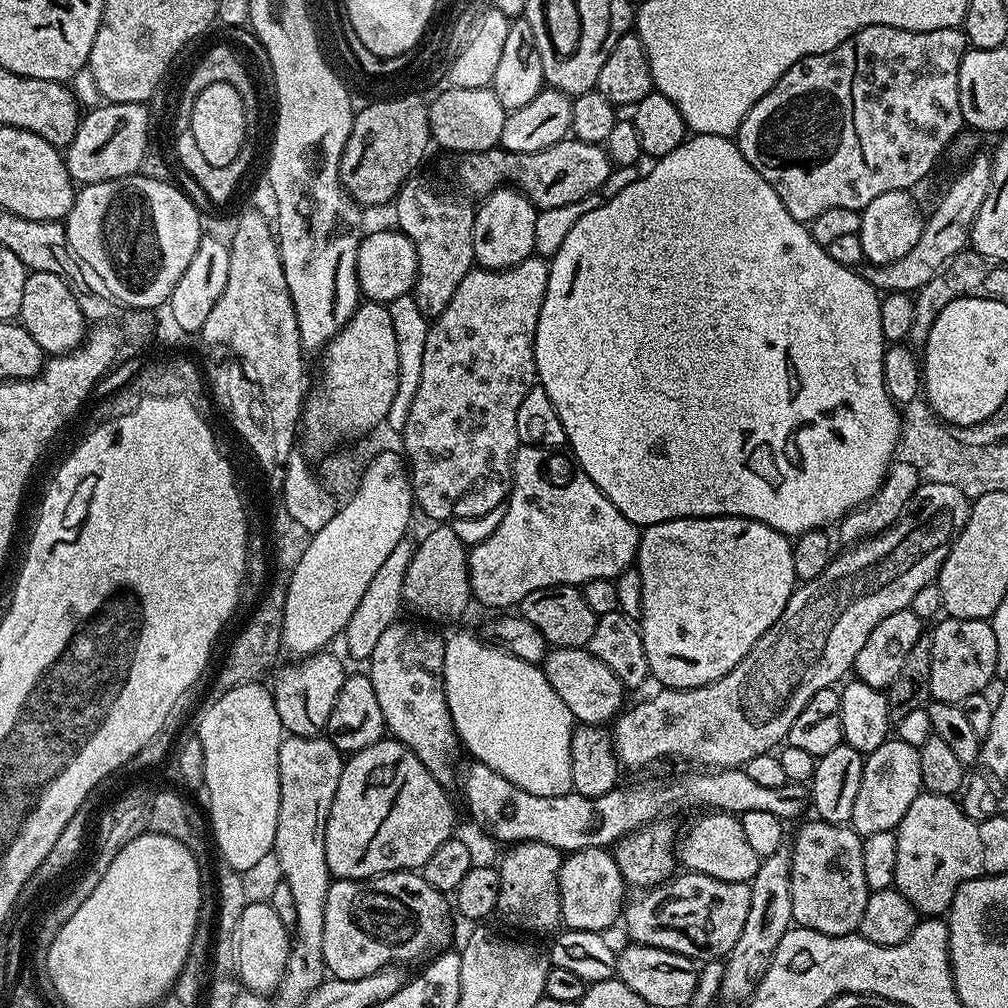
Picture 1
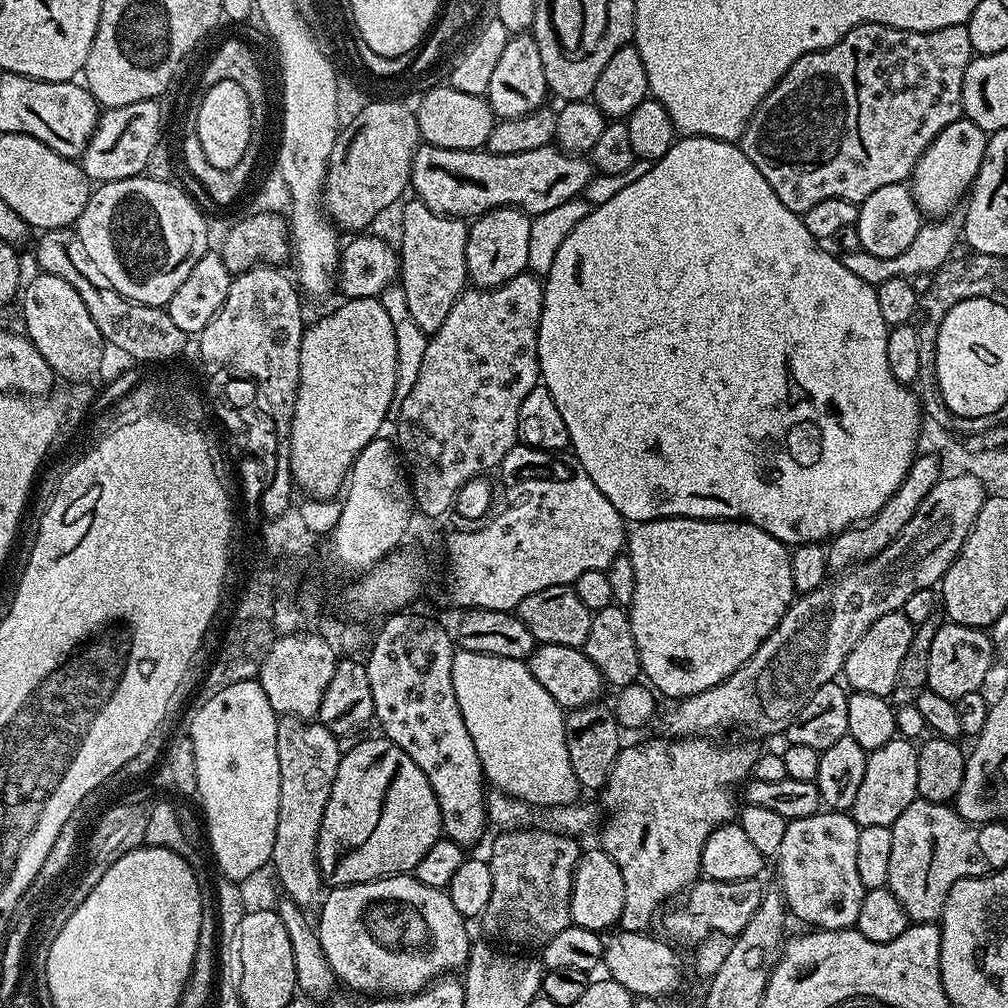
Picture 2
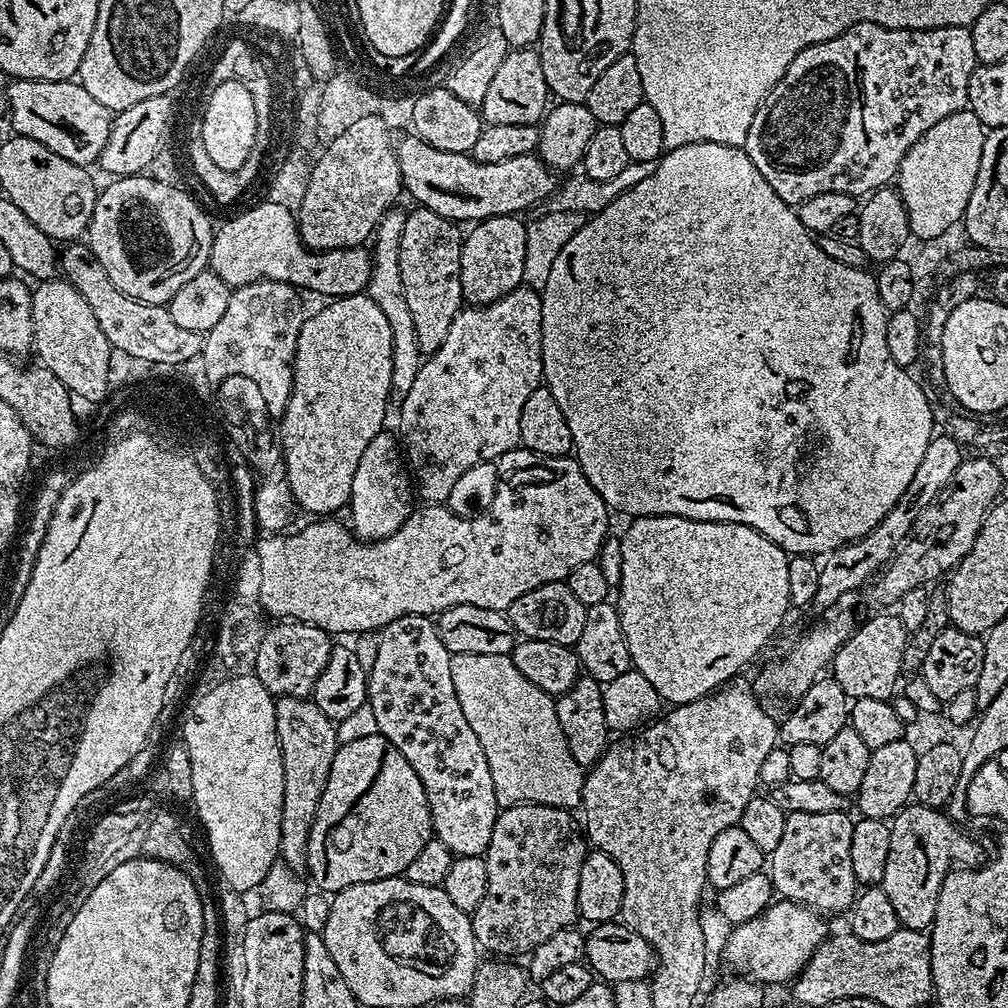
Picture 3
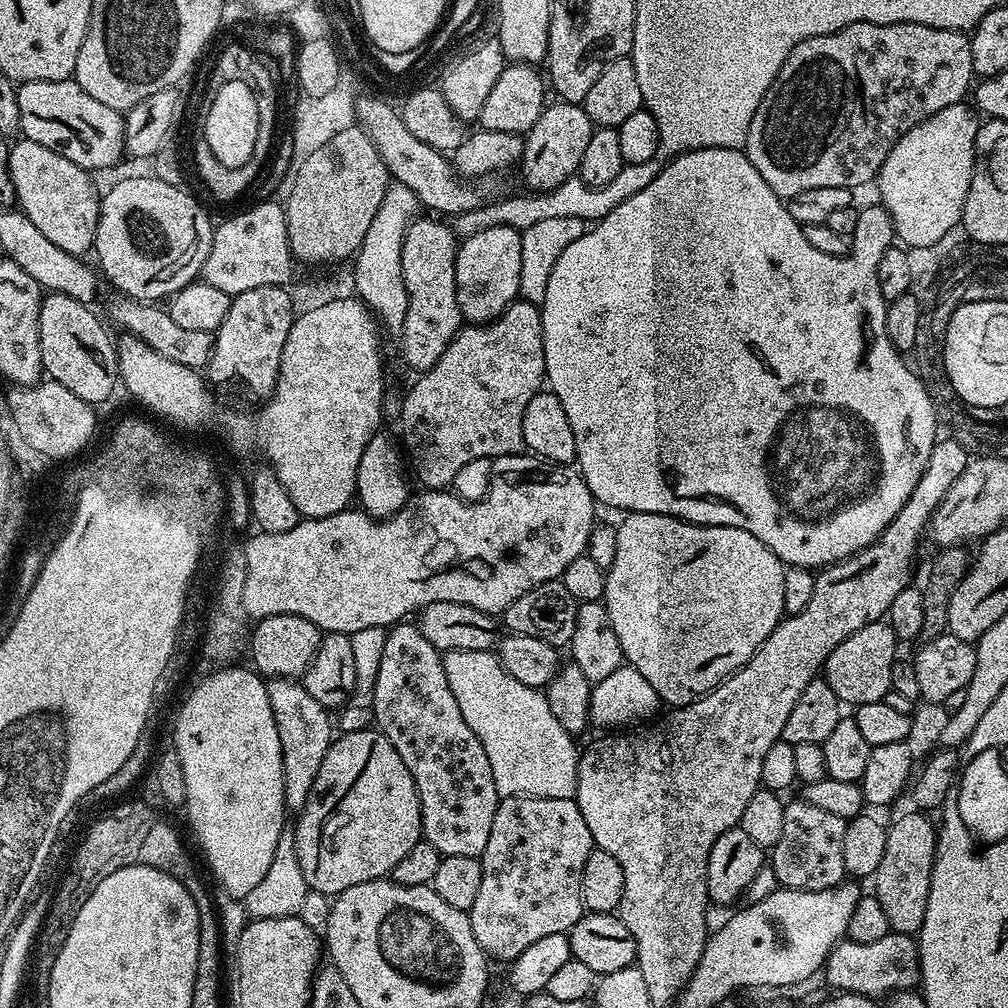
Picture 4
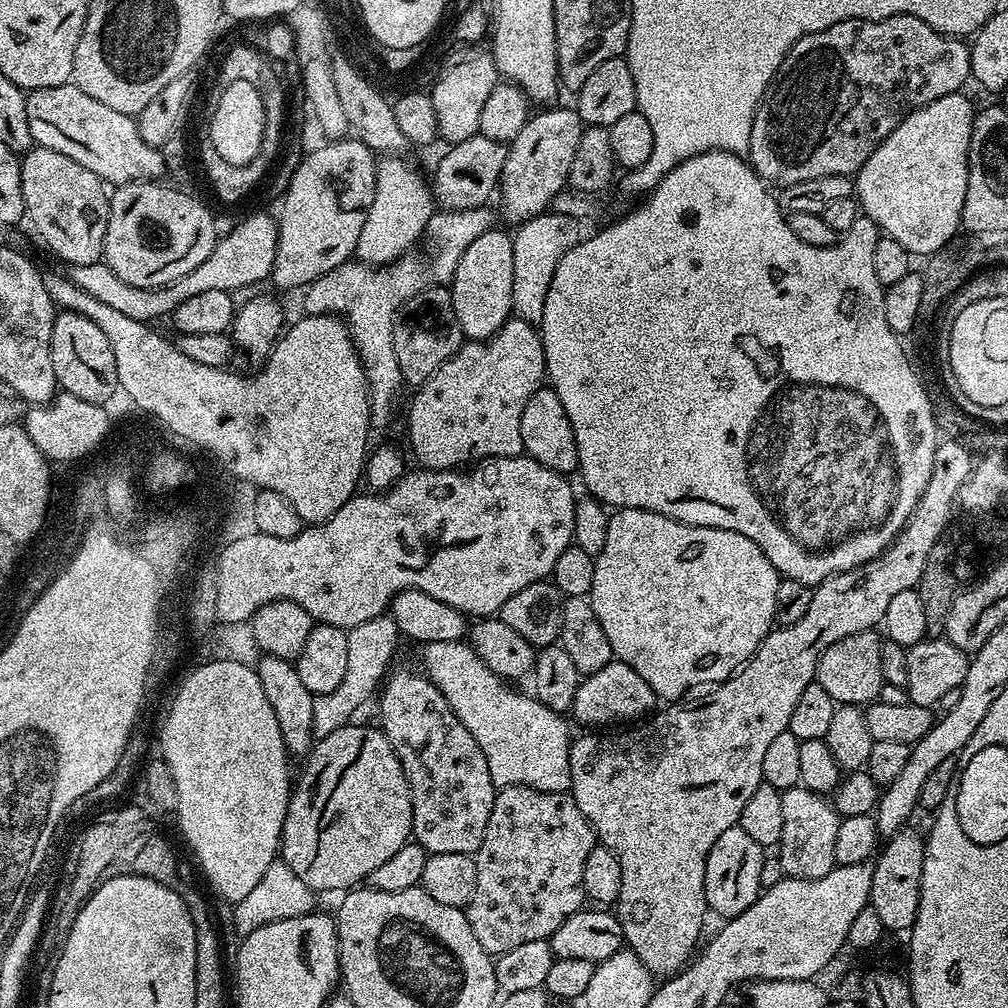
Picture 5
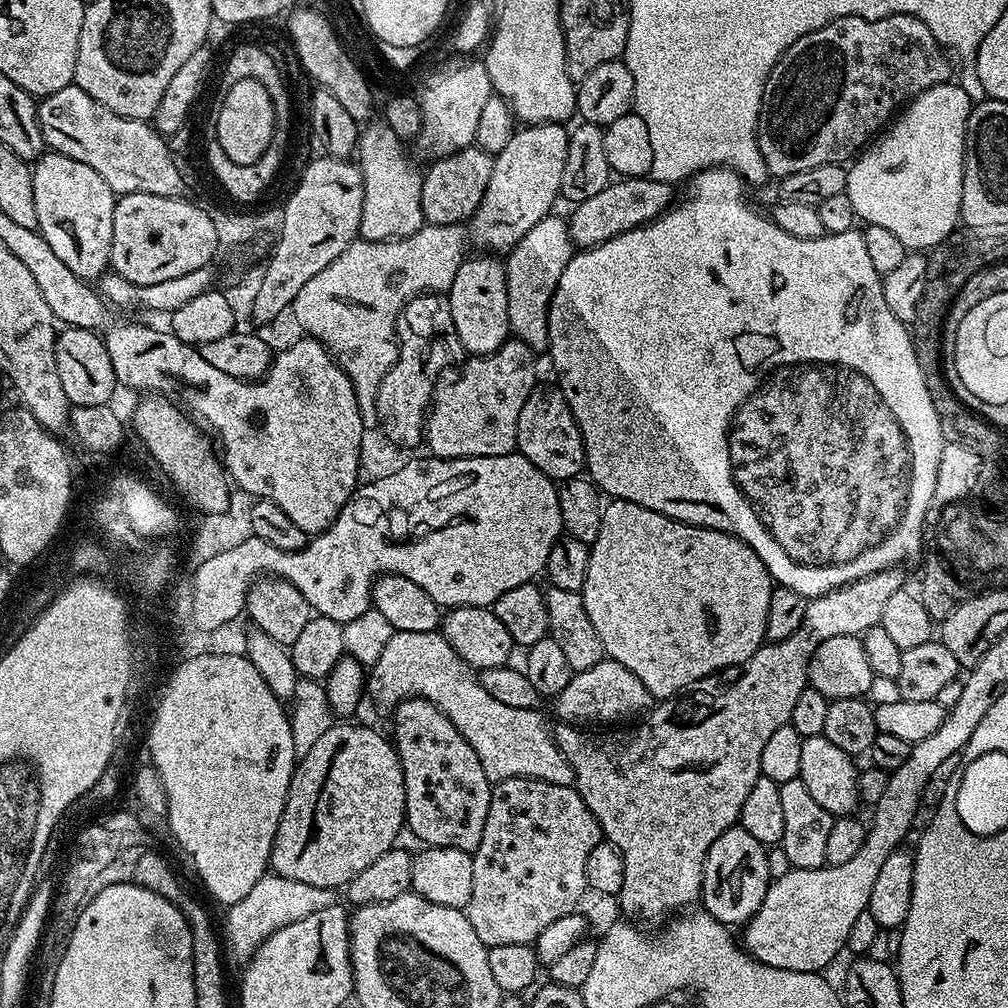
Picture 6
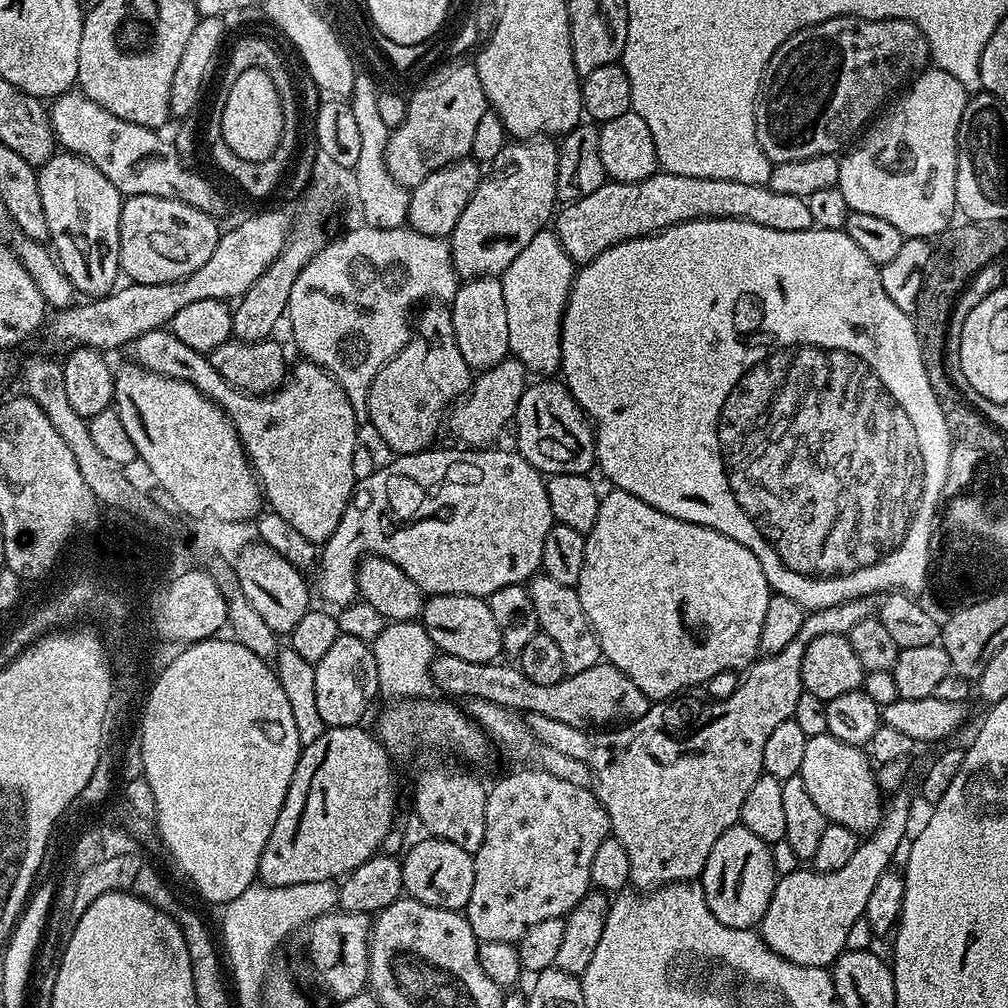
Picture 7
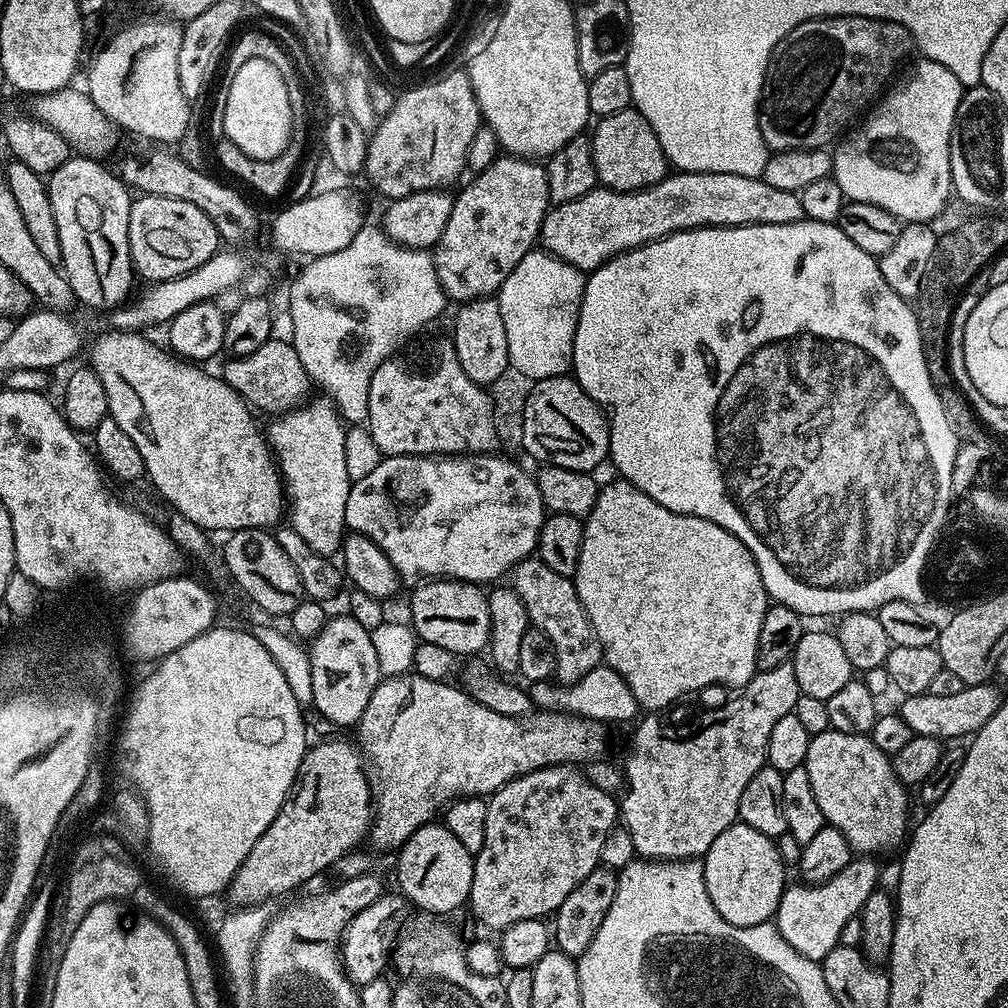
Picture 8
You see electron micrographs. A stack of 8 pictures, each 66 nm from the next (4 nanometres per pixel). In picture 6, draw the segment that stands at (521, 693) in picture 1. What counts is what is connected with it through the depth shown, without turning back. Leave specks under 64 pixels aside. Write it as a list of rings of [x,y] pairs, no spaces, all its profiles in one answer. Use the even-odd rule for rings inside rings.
[[[395,631],[390,642],[383,647],[382,654],[378,660],[370,665],[370,671],[366,676],[366,696],[380,708],[395,709],[396,705],[404,700],[419,698],[428,700],[434,706],[438,706],[454,722],[454,726],[464,735],[466,742],[474,746],[478,754],[478,762],[482,762],[482,770],[486,770],[486,778],[494,786],[501,784],[506,778],[534,778],[542,782],[550,782],[558,786],[569,786],[574,781],[574,770],[570,762],[558,750],[553,733],[550,731],[550,724],[544,721],[542,711],[535,708],[519,709],[513,706],[506,706],[498,702],[480,684],[479,675],[470,665],[457,654],[454,646],[446,642],[446,638],[439,631],[426,633],[408,633]]]

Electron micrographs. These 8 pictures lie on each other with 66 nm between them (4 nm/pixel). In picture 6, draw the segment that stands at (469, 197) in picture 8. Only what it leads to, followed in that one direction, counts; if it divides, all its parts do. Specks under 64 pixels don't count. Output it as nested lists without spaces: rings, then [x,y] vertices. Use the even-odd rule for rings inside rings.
[[[529,124],[517,127],[516,132],[506,142],[501,152],[495,153],[490,170],[490,182],[486,186],[486,194],[482,194],[482,202],[478,202],[478,210],[473,214],[470,227],[470,240],[477,244],[477,249],[488,254],[507,254],[526,233],[542,222],[555,208],[552,208],[560,196],[562,170],[566,166],[566,150],[568,149],[569,129],[564,124]]]

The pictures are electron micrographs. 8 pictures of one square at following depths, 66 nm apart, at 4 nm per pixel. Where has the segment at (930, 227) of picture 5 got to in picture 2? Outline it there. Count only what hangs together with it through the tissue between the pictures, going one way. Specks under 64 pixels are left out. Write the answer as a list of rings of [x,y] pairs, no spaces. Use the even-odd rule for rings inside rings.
[[[961,118],[950,122],[942,134],[930,142],[930,146],[918,158],[916,169],[910,177],[910,189],[921,213],[928,218],[943,218],[953,211],[956,203],[965,199],[966,193],[976,180],[986,154],[989,133],[982,131],[974,122]]]

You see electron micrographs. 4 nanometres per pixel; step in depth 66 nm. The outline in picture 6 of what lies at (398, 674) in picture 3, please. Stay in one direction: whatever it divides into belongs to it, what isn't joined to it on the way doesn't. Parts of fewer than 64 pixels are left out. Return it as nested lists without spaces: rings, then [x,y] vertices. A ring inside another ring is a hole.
[[[404,700],[391,716],[396,727],[394,747],[404,771],[407,831],[429,848],[475,852],[478,842],[482,842],[482,826],[486,826],[494,785],[486,778],[474,746],[466,742],[444,711],[428,700]]]

